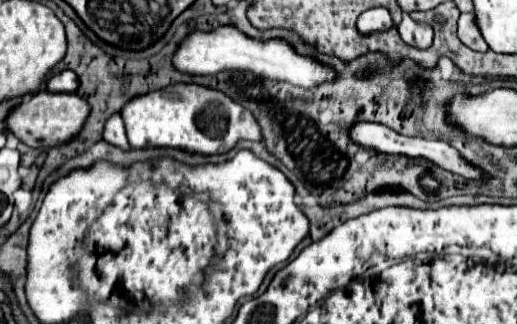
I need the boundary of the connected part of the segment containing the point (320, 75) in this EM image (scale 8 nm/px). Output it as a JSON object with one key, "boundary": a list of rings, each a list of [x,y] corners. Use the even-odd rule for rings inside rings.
{"boundary":[[[219,26],[211,32],[191,32],[183,38],[171,56],[173,68],[187,74],[217,74],[217,72],[251,72],[259,78],[273,82],[287,82],[305,90],[321,84],[333,84],[339,74],[333,66],[317,62],[313,56],[301,56],[293,44],[283,38],[255,40],[241,32],[237,26]]]}

